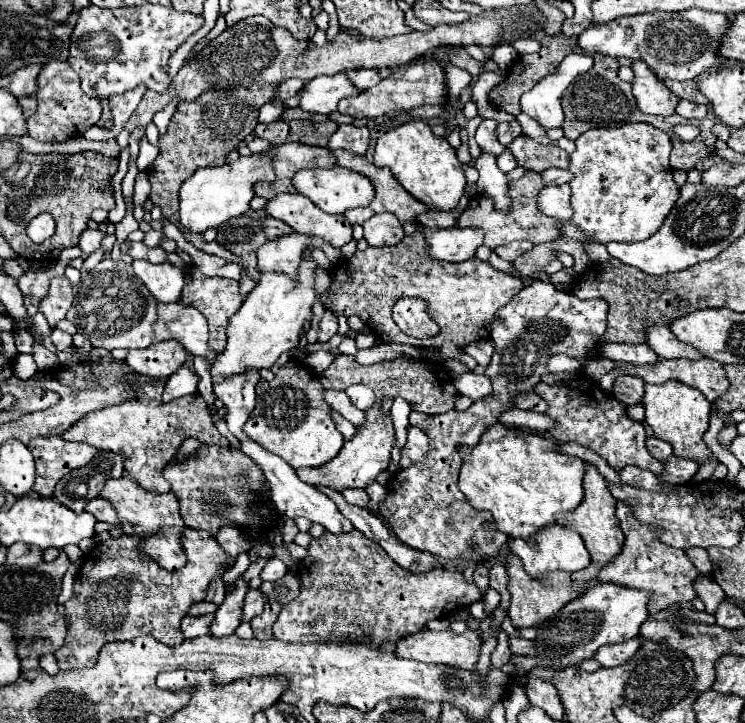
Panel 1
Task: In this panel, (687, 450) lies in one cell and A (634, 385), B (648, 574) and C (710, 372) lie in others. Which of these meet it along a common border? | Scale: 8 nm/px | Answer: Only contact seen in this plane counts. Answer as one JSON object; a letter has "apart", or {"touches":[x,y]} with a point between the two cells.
{"A":{"touches":[644,393]},"B":"apart","C":{"touches":[684,384]}}

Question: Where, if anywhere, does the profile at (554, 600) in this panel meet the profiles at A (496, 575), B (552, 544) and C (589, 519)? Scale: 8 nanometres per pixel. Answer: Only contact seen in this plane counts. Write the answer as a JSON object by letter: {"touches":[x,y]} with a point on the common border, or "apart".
{"A":{"touches":[507,585]},"B":{"touches":[531,574]},"C":{"touches":[571,584]}}

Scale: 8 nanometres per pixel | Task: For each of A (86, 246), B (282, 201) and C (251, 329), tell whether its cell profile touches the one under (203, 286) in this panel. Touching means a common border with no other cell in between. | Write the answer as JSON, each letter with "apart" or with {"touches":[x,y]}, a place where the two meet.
{"A":"apart","B":"apart","C":{"touches":[226,327]}}

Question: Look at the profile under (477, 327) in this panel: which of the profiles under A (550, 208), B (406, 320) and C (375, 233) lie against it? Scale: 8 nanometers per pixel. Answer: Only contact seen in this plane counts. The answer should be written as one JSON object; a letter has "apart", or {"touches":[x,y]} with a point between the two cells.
{"A":"apart","B":{"touches":[429,317]},"C":{"touches":[387,245]}}

